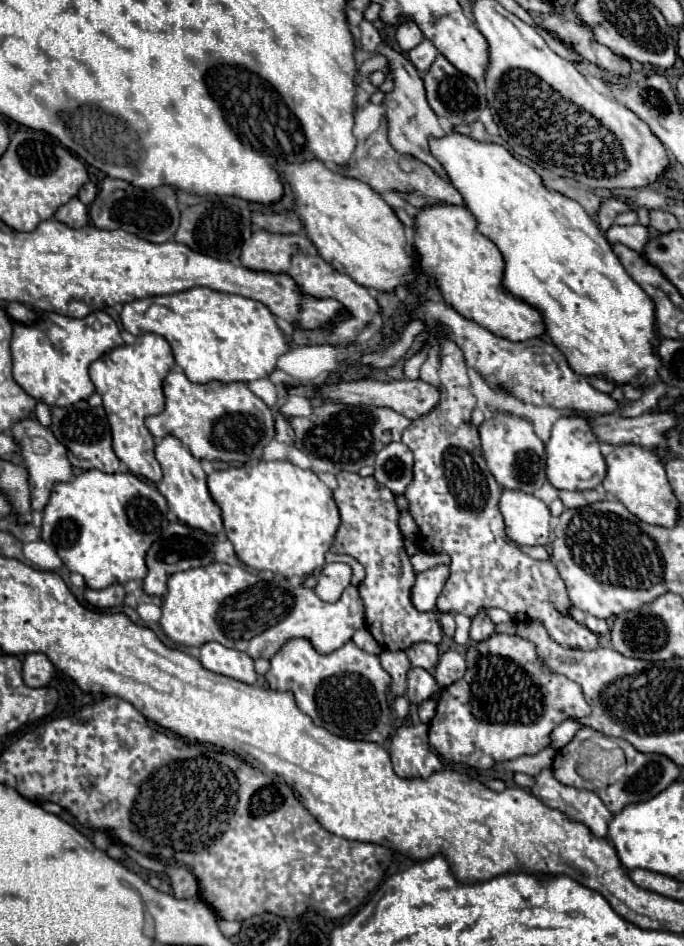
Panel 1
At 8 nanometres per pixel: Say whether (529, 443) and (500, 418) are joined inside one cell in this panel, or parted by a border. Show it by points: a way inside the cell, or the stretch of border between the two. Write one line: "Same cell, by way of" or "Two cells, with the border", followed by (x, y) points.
Same cell, by way of (516, 432)

